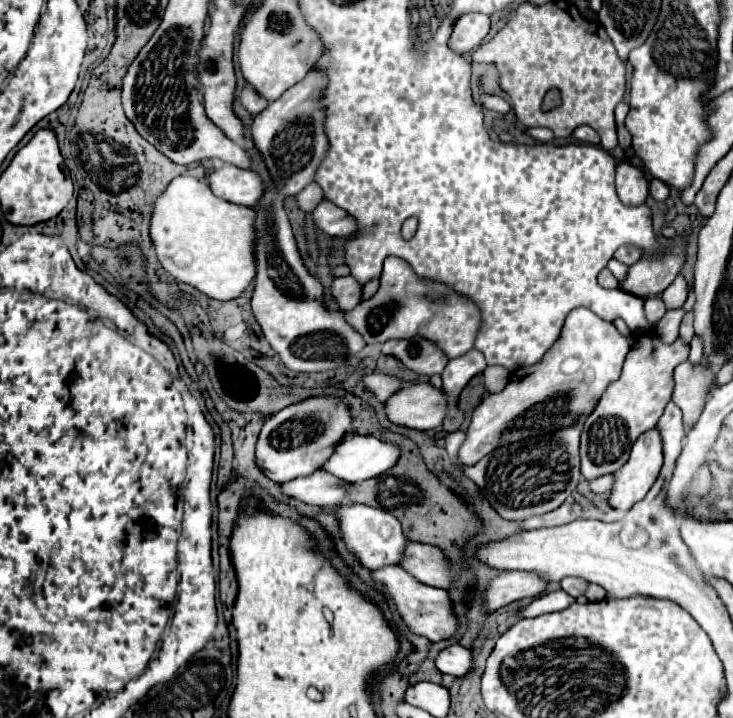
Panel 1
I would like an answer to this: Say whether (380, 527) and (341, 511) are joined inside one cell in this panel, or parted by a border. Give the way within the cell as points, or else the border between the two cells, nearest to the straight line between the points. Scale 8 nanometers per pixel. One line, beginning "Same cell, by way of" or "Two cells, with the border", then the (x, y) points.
Same cell, by way of (361, 523)

